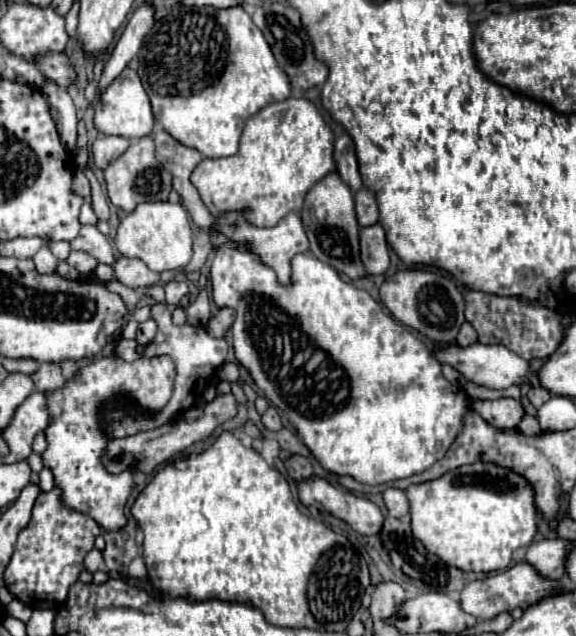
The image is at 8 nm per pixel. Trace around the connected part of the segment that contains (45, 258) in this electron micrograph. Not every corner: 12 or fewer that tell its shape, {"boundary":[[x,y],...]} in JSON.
{"boundary":[[47,247],[33,261],[39,273],[53,273],[57,257]]}

